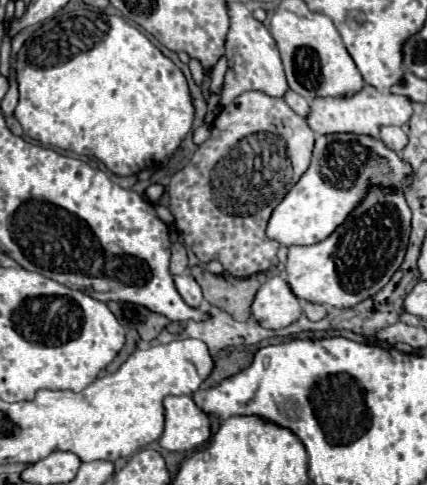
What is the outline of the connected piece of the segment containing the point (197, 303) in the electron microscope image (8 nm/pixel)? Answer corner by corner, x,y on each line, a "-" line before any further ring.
175,275
173,279
175,279
175,287
177,287
179,295
185,299
185,303
191,307
201,307
203,293
201,293
201,287
197,285
197,281
191,275

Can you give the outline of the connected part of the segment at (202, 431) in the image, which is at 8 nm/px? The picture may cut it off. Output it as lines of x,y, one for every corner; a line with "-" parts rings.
193,397
165,399
165,431
159,445
167,451
193,451
211,439
211,421

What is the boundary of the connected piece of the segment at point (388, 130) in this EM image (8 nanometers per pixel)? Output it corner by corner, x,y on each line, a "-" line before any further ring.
385,127
385,129
381,129
379,137
389,149
393,149
397,153
407,145
407,135
403,133
401,127

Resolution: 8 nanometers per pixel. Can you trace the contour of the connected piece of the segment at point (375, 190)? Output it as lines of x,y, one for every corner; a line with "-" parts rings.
371,187
369,197
325,241
311,247
289,247
285,263
287,283
299,299
339,309
355,307
381,291
399,269
407,251
409,231
411,209
405,197
401,193
381,193
379,187

